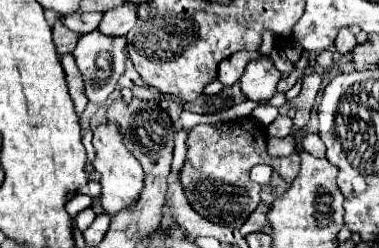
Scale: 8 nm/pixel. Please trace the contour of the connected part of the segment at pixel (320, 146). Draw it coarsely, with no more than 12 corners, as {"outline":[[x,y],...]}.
{"outline":[[317,134],[302,139],[302,147],[313,156],[325,156],[325,144]]}

